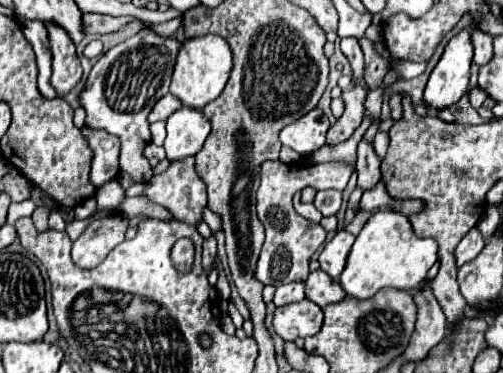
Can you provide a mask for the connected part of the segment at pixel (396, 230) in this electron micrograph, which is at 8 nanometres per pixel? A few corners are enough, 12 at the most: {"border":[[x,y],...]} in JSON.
{"border":[[378,210],[356,236],[340,284],[354,298],[412,290],[436,240]]}

